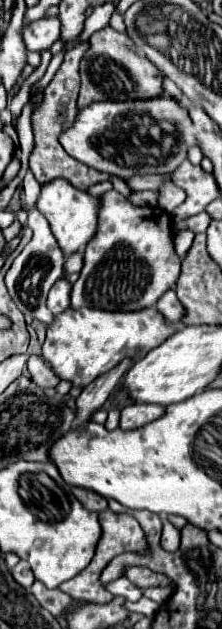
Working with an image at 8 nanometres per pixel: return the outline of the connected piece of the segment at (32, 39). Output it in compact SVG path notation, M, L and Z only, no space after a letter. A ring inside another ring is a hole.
M41 17L31 21L23 29L23 41L29 51L49 49L59 39L59 17Z

